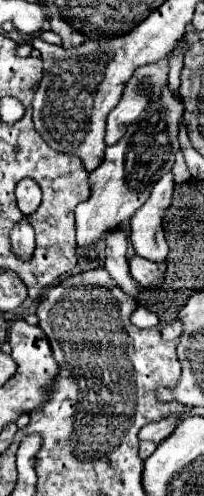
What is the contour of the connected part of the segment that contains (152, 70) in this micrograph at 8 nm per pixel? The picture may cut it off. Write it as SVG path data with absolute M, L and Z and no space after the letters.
M172 54L154 64L144 64L136 68L132 78L124 86L120 102L108 114L106 144L116 144L124 136L128 126L132 126L144 114L144 108L148 108L148 104L152 104L154 100L160 100L162 88L168 82L170 56Z

